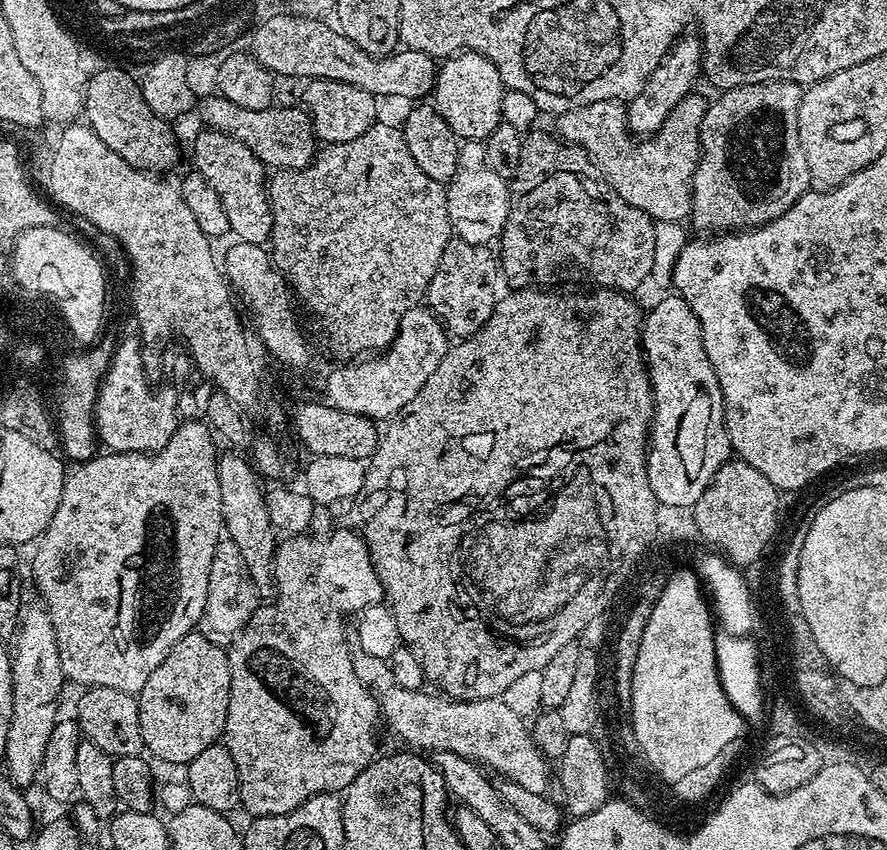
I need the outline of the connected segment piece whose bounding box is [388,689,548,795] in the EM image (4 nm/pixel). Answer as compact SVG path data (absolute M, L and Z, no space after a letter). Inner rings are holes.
M406 690L402 692L388 692L388 708L392 708L392 720L396 720L396 727L391 731L397 737L410 743L413 749L430 750L431 753L450 752L460 757L466 757L475 763L494 770L493 773L512 779L523 788L545 795L548 786L547 759L537 748L531 731L526 727L525 721L510 706L504 704L503 699L494 700L453 700L443 695L431 696L428 690L415 692Z

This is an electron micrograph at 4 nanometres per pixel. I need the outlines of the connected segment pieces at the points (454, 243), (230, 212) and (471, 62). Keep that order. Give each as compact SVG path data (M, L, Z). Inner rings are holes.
M459 238L448 241L438 270L428 287L426 304L453 337L472 336L496 309L498 291L492 285L492 264L494 268L494 252L491 247L471 244Z
M203 130L196 136L192 144L192 156L196 159L195 171L210 182L214 194L222 198L222 206L226 209L228 230L241 244L269 243L272 235L272 202L268 194L268 184L264 172L266 166L244 144L239 135L215 130Z
M463 51L447 57L439 65L435 77L434 106L461 141L484 142L487 141L488 135L502 123L500 111L505 91L494 62L490 62L477 52Z

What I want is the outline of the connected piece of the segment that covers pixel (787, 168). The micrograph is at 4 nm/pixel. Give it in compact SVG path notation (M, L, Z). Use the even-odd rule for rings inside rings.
M748 84L744 88L730 88L719 93L720 96L713 104L709 103L704 110L702 126L700 127L700 165L692 176L692 210L690 213L690 224L702 231L704 234L724 234L729 230L751 230L759 228L761 224L769 224L771 220L786 214L798 198L802 198L809 191L812 175L806 162L806 154L800 145L798 134L798 110L800 109L800 97L802 95L801 85L798 84Z

